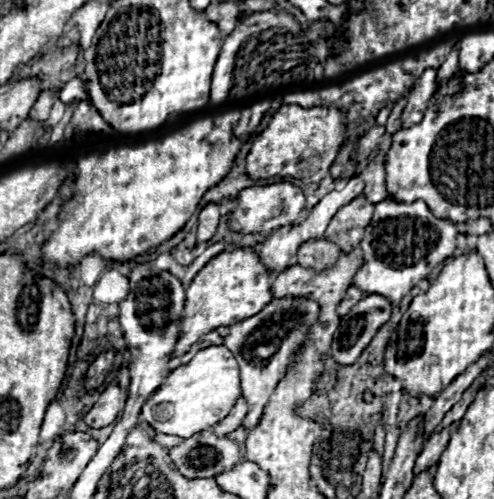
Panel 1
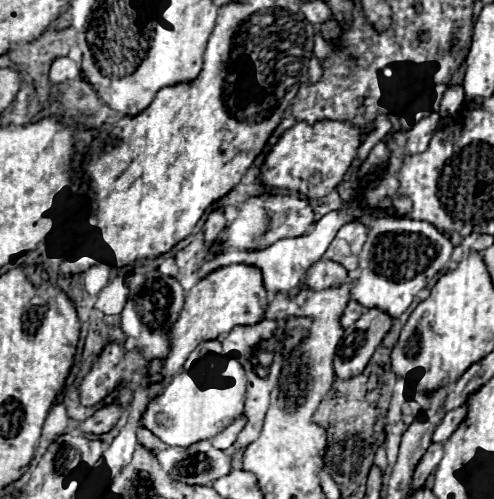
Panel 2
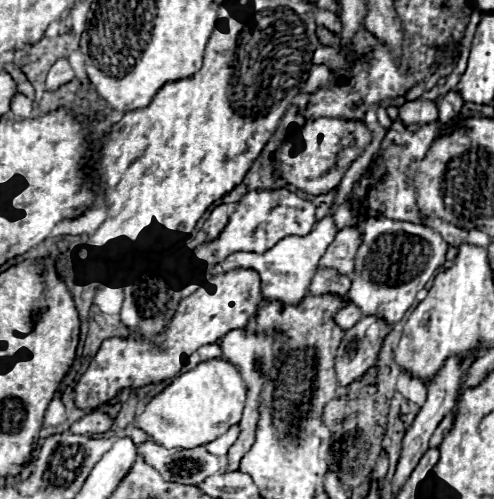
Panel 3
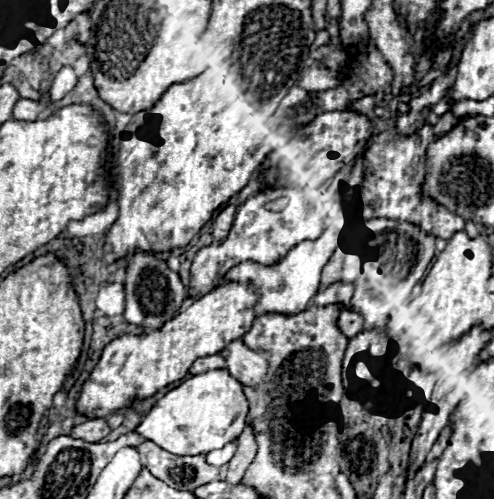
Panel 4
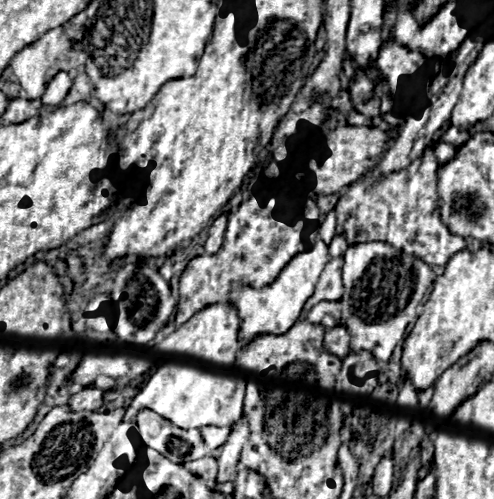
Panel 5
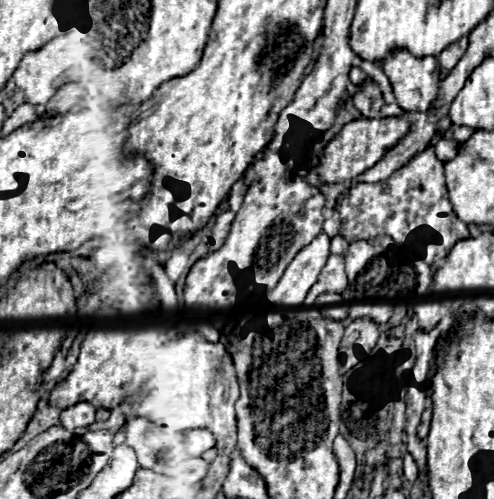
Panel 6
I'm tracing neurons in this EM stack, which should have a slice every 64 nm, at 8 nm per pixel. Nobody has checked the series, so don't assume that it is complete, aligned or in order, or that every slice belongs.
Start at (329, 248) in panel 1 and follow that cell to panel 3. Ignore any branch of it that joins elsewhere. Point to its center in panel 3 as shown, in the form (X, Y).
(327, 282)

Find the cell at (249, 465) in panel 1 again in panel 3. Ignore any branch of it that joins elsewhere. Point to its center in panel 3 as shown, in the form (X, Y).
(236, 487)

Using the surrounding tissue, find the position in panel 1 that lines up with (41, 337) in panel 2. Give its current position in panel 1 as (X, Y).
(37, 325)

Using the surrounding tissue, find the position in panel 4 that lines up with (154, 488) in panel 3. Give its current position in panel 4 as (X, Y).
(159, 493)

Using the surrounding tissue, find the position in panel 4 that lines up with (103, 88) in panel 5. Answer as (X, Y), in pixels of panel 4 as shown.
(109, 87)

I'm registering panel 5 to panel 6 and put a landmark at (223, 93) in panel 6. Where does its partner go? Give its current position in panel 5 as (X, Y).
(222, 96)

